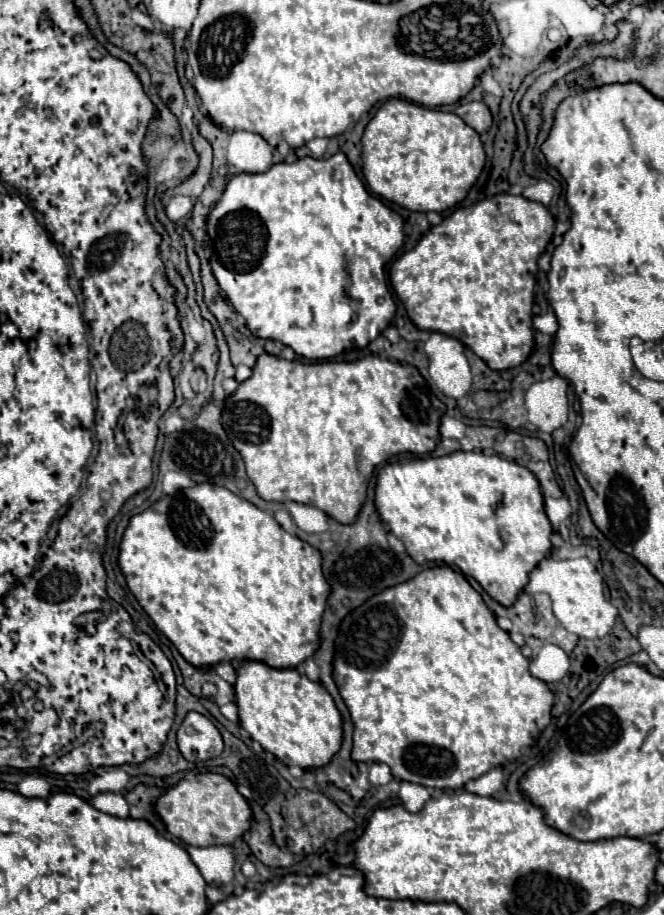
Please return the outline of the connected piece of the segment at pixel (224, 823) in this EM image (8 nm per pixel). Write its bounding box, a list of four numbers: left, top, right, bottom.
[155,772,253,848]

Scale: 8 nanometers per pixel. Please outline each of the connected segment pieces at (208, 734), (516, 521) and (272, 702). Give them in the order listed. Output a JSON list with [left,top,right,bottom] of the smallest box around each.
[[177,712,223,762],[375,452,553,606],[235,662,343,770]]

